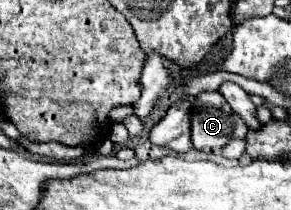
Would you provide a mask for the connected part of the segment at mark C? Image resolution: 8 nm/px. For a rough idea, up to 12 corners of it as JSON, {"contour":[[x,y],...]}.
{"contour":[[220,92],[194,98],[192,142],[218,152],[248,130]]}

